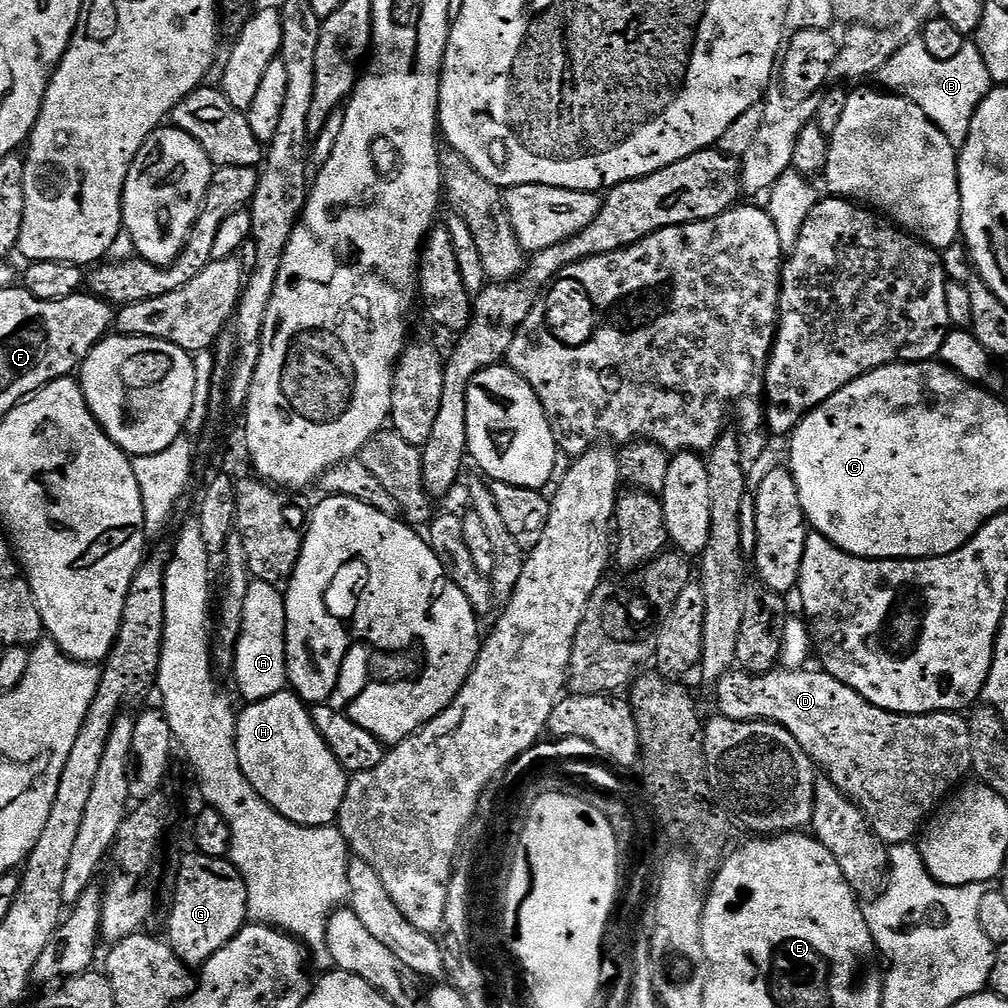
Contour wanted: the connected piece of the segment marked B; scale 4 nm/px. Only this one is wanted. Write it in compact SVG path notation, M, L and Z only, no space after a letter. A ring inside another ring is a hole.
M918 36L903 44L880 68L876 78L883 83L881 85L887 91L914 102L958 150L969 136L970 122L977 106L989 95L994 86L975 41L965 41L961 53L955 58L950 58L949 62L938 62L927 53L926 44Z

